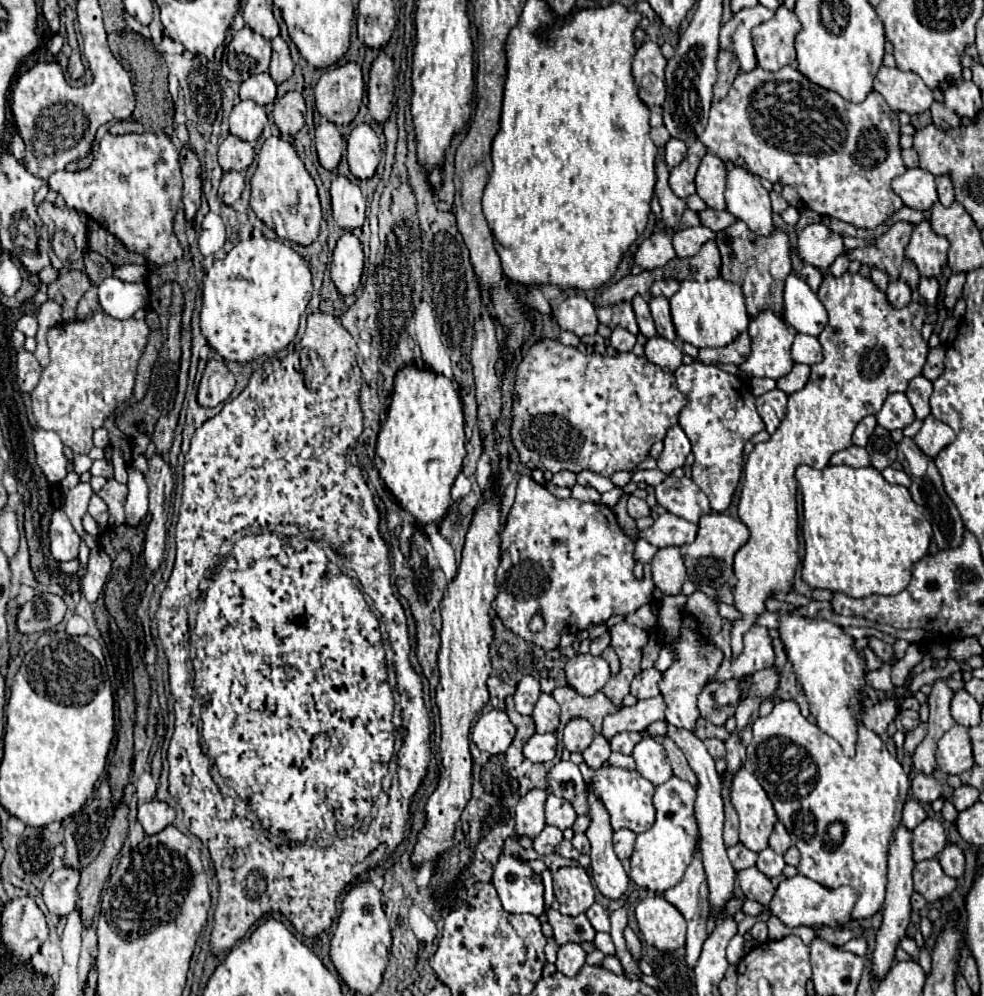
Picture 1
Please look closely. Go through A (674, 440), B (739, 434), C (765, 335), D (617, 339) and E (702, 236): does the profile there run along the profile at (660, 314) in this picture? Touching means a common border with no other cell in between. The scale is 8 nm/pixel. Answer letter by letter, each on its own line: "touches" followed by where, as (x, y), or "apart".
A: apart
B: apart
C: apart
D: apart
E: apart

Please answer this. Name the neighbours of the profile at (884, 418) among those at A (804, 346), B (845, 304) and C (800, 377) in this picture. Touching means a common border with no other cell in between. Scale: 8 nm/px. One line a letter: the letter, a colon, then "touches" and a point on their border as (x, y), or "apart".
A: apart
B: touches (886, 398)
C: apart

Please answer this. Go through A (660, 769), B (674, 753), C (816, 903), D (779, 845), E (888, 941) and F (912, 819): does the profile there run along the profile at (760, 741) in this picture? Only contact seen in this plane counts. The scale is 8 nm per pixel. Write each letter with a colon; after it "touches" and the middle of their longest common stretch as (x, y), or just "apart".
A: apart
B: apart
C: touches (833, 888)
D: touches (786, 830)
E: touches (887, 866)
F: touches (902, 809)

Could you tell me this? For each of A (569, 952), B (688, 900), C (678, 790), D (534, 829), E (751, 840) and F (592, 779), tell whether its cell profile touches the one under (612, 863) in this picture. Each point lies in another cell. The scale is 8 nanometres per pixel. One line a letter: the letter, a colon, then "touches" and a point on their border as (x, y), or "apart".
A: apart
B: apart
C: touches (628, 876)
D: apart
E: apart
F: touches (604, 808)

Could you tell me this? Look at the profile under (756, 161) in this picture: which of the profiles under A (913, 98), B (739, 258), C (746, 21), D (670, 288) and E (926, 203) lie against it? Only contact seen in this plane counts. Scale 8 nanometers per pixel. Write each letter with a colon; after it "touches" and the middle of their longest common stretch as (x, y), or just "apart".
A: touches (885, 101)
B: apart
C: touches (749, 71)
D: apart
E: touches (892, 187)

